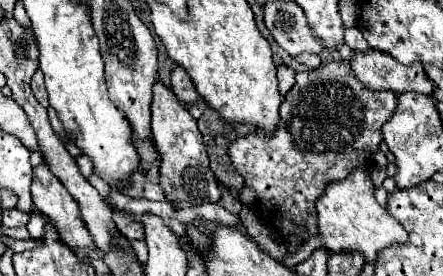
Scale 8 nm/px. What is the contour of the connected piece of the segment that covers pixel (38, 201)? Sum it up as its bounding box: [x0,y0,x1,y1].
[31,163,103,259]

